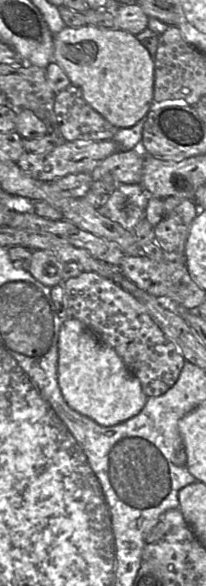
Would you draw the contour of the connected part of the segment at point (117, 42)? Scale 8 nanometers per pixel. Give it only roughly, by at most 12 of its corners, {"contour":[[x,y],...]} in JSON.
{"contour":[[132,33],[53,35],[53,59],[117,128],[153,102],[154,62]]}

